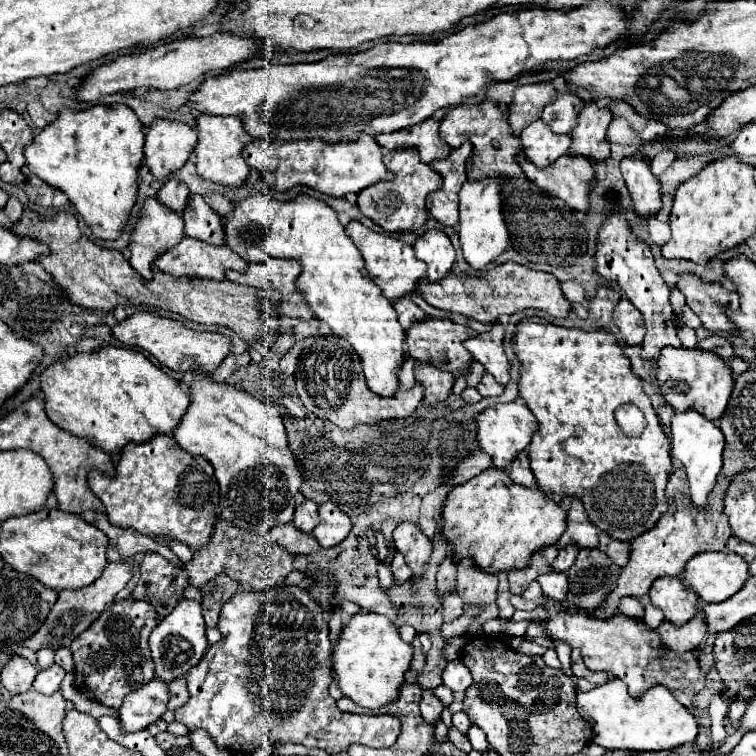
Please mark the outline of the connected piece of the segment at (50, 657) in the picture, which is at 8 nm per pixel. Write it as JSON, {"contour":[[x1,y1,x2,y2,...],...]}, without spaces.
{"contour":[[52,646,40,648,40,650,38,650,38,668,42,670,42,668,50,666,52,662,54,662,54,648,52,648]]}

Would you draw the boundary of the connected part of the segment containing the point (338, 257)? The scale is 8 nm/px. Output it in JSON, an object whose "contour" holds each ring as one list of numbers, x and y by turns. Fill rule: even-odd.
{"contour":[[252,192,250,196,234,202,234,208,228,216,222,216,224,224,224,242,236,254,240,254,248,262,260,262,264,256,282,256,282,258,296,258,302,264,302,272,296,280,298,292,306,298,306,304,314,312,316,318,326,322,332,334,346,338,356,354,362,360,362,370,366,376,368,388,378,396,392,396,398,388,398,370,404,360,404,328,396,318,396,310,390,300,386,300,380,288,372,282,364,268,364,258,356,244,346,236,344,226,338,222,336,212,322,200,316,200,308,194,298,194,292,200,280,202,272,200,264,194]]}

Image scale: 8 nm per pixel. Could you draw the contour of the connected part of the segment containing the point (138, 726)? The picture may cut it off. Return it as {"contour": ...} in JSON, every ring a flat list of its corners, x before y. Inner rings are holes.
{"contour":[[152,680,144,688,128,694,120,706,120,724,128,732,138,732,160,720,168,710,168,684]]}

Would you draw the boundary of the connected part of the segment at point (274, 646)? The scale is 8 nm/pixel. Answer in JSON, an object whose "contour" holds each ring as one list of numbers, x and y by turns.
{"contour":[[280,584,280,586,274,586,270,590,252,590,252,592,242,592,238,590,230,600,226,600,222,604,222,612,220,612,220,620,218,620,218,630,222,634,220,642,208,646,208,652,204,656,204,660,200,660,200,664,196,668,192,668,192,672,186,674,186,680,188,680,188,690,190,690,190,700,178,708,174,714,176,714,176,720,186,724,188,730,194,730,194,728,204,728,212,738,214,742,220,746,220,748,230,748,230,750,238,750,242,754,250,754,258,748,270,748,274,744,280,744,280,742,298,742,298,744,304,744,304,746,316,746,316,748,322,748,326,750,328,754,336,754,340,750,346,750,348,744,366,744,366,746,372,746,372,748,388,748,396,742,398,734,400,734,400,720,392,714,344,714,338,710,336,702,330,698,328,694,328,686,332,682,332,642,328,638,328,622,326,622,326,614,322,610,322,606,312,600,312,594,302,588,302,586,286,586,286,584]]}

